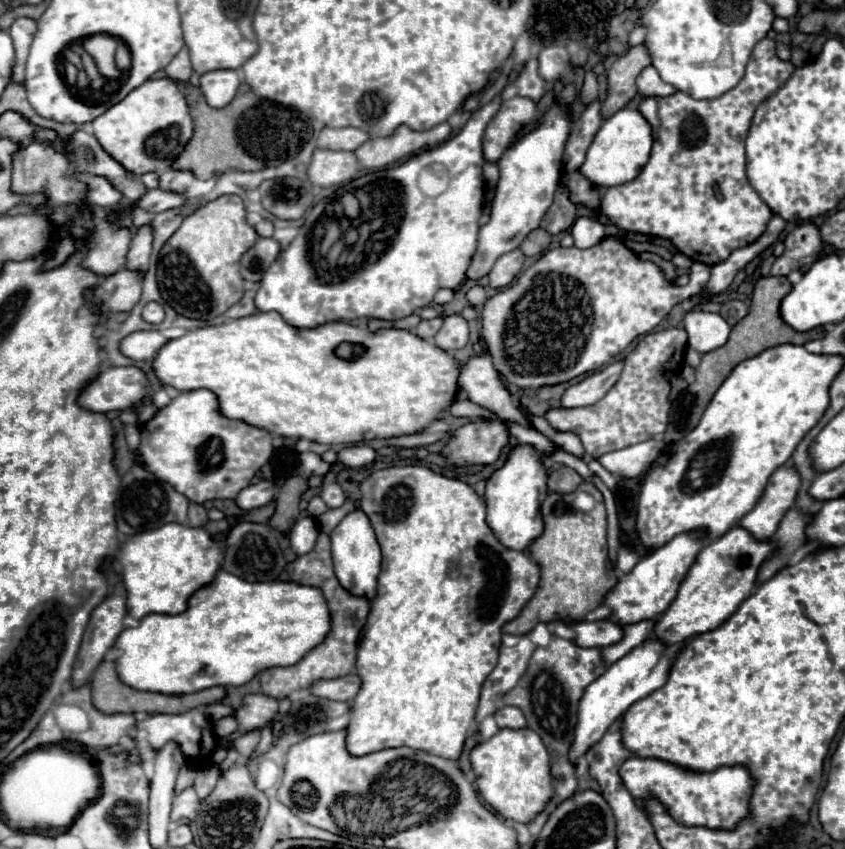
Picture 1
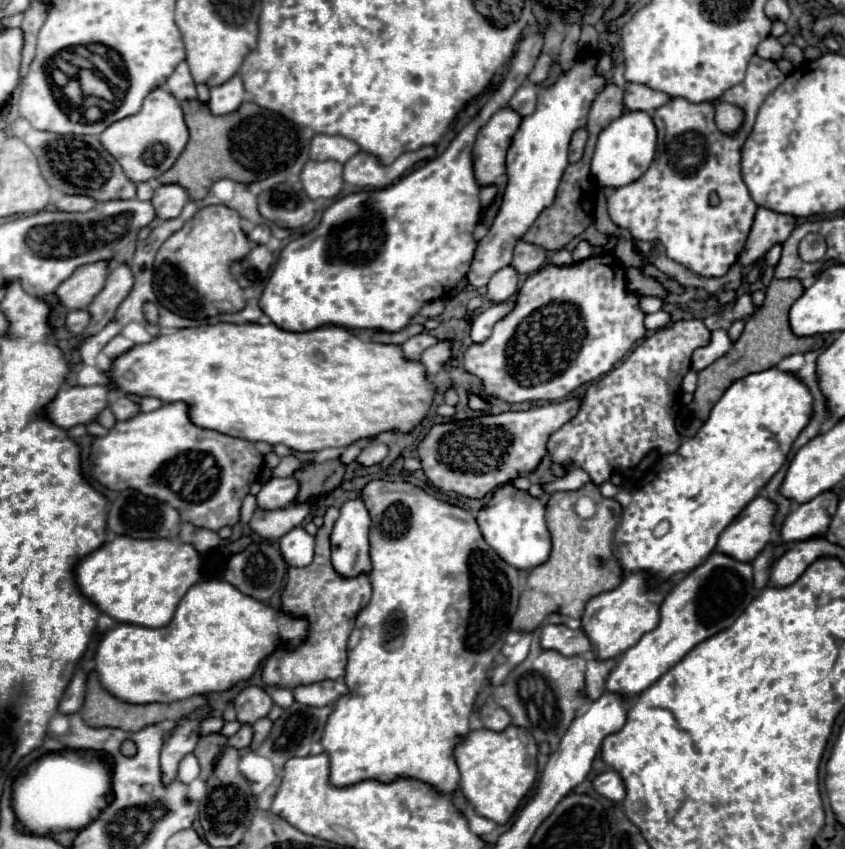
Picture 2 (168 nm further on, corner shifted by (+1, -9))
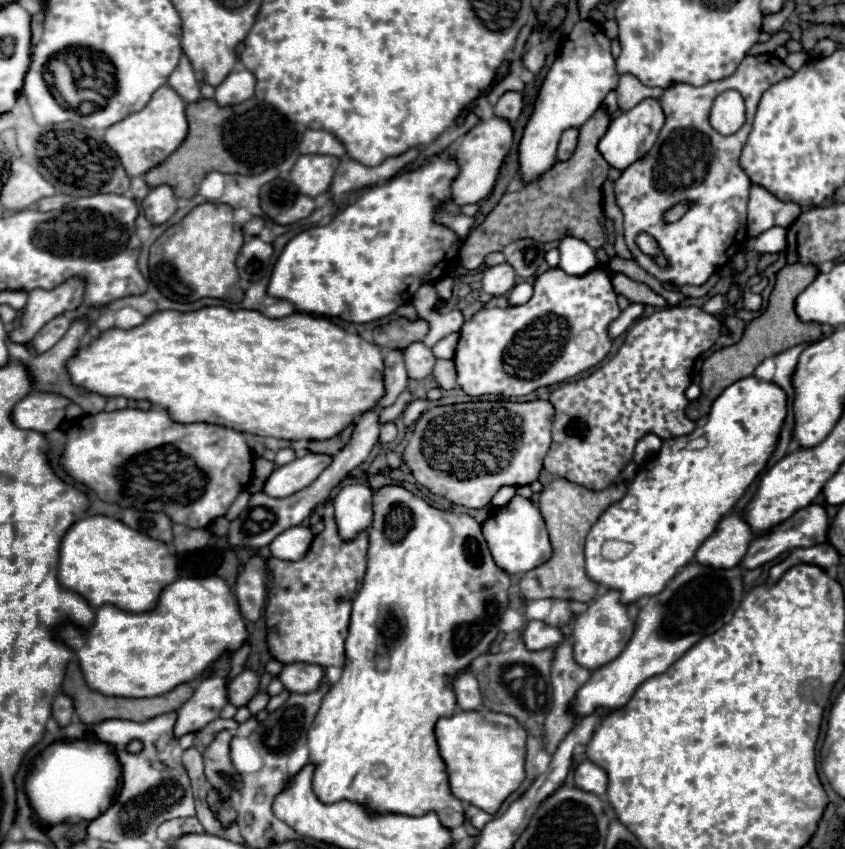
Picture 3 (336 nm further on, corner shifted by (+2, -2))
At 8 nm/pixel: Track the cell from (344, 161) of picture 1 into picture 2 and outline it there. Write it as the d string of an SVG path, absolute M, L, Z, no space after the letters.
M308 161L300 181L310 199L334 199L342 191L342 163L338 161Z

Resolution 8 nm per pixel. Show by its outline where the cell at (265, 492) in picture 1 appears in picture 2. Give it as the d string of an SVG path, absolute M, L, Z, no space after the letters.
M272 477L268 483L264 483L260 493L256 495L258 507L266 507L268 511L282 509L292 503L296 493L298 493L298 483L294 481L294 477L286 477L286 479Z

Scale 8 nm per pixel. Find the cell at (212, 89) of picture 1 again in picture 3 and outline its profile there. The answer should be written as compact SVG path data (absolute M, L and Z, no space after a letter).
M239 70L229 74L217 88L215 100L219 106L233 106L241 104L255 94L255 76L249 70Z

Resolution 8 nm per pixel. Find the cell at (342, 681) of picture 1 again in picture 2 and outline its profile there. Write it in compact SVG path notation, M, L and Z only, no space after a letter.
M342 679L336 681L320 681L320 683L312 683L312 685L300 685L294 689L294 699L298 703L306 703L310 707L324 707L324 705L332 705L336 703L342 695L346 695L348 687Z

